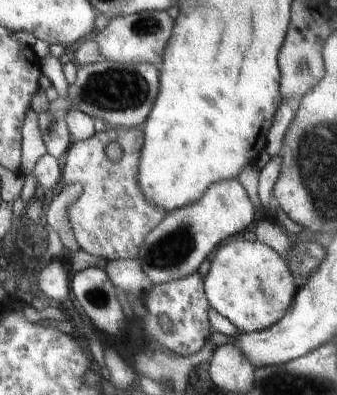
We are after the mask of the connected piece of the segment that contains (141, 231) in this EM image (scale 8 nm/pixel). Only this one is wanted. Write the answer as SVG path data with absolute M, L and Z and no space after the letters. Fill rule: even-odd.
M143 125L132 128L108 127L106 131L95 132L89 139L74 140L73 145L69 147L69 155L67 155L66 164L62 169L61 185L81 183L84 191L80 197L69 204L67 219L80 249L91 255L101 257L101 259L137 260L145 238L160 225L167 215L162 209L145 199L137 181L140 151L144 142L143 128ZM113 141L119 143L123 148L123 157L117 162L109 161L105 154L105 148Z

